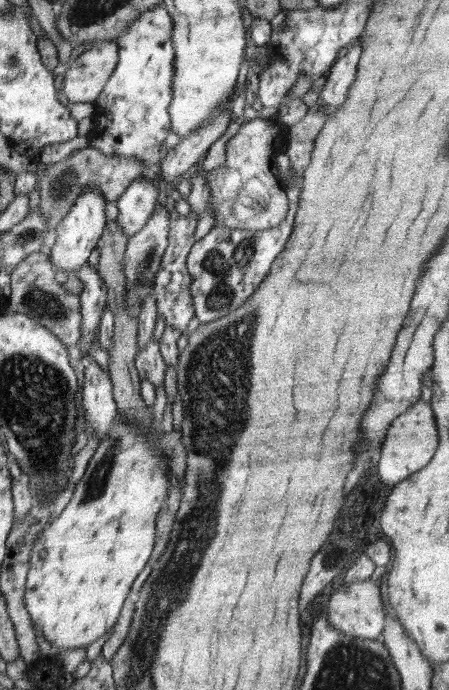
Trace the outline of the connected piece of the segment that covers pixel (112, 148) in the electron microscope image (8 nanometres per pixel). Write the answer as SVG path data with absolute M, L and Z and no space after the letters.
M163 4L146 10L130 22L128 32L118 38L116 68L95 100L94 128L88 135L88 148L108 157L131 159L151 167L161 162L161 145L171 131L168 112L174 77L174 22Z

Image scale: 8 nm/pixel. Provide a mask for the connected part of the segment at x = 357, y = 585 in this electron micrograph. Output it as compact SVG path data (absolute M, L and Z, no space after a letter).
M375 575L362 581L344 583L339 590L335 590L331 594L325 614L335 630L348 634L351 638L360 638L361 640L382 639L385 615L378 576Z

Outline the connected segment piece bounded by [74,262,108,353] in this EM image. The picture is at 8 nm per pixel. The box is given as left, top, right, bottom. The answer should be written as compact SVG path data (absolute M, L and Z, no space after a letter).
M86 262L80 270L76 270L74 273L84 283L84 290L79 296L82 312L80 350L88 353L92 342L99 338L100 318L108 304L108 290L97 274L97 268L90 267L89 262Z

